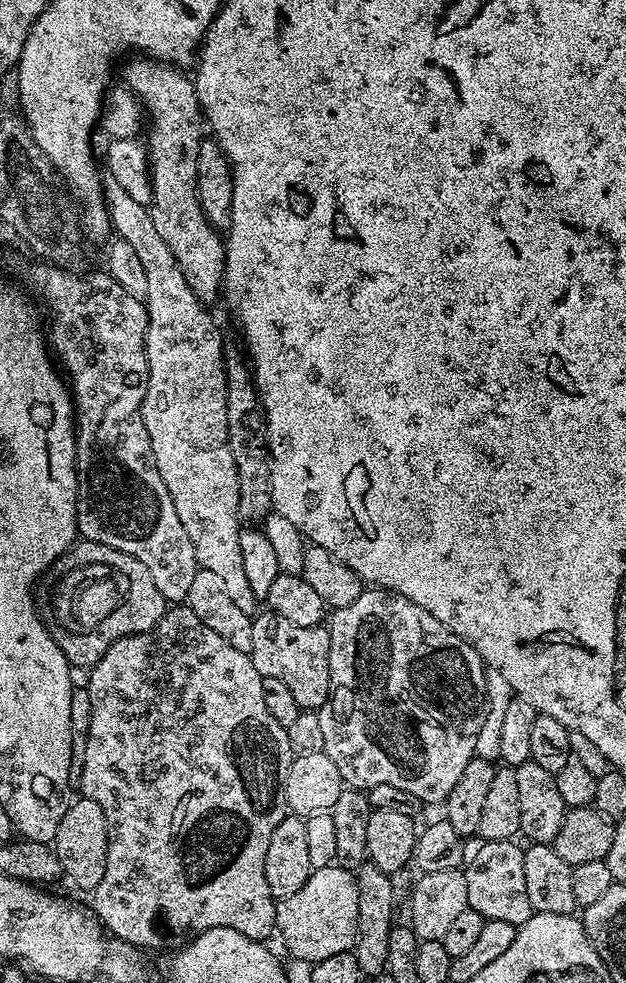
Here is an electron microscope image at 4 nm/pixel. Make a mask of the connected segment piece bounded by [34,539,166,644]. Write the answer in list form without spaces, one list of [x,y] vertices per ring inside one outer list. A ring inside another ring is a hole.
[[[81,539],[72,545],[68,551],[52,563],[51,568],[47,568],[43,576],[40,577],[34,588],[34,603],[37,612],[40,613],[41,620],[47,630],[54,630],[50,627],[50,620],[46,618],[46,612],[50,614],[52,610],[56,612],[56,620],[66,622],[68,626],[82,626],[82,630],[86,630],[84,626],[96,630],[100,634],[100,640],[108,640],[113,644],[118,638],[123,636],[133,636],[135,632],[148,632],[152,627],[163,618],[166,611],[166,601],[162,598],[162,594],[158,590],[158,586],[154,586],[154,578],[150,578],[150,570],[146,570],[146,566],[142,566],[142,562],[138,562],[138,558],[134,558],[130,554],[122,554],[122,550],[114,550],[110,546],[102,546],[98,542],[90,542]],[[102,558],[102,616],[98,616],[98,620],[82,620],[82,618],[68,618],[68,616],[60,616],[60,600],[58,600],[58,590],[56,590],[56,600],[50,606],[48,598],[50,594],[46,592],[48,588],[48,580],[52,578],[52,574],[56,576],[56,584],[60,584],[60,568],[68,568],[80,562],[88,562],[88,560],[96,560],[100,562]],[[112,602],[112,604],[106,604]]]

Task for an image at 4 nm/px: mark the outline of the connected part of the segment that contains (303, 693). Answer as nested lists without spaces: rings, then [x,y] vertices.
[[[267,610],[253,619],[254,646],[250,653],[254,670],[264,678],[278,678],[294,694],[302,710],[319,710],[328,700],[330,682],[330,638],[327,627],[294,626]]]

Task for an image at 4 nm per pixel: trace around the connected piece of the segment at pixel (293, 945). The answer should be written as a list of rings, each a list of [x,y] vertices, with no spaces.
[[[335,863],[325,868],[314,868],[306,886],[295,894],[283,897],[276,905],[275,931],[280,932],[284,948],[296,960],[305,960],[308,966],[322,962],[334,954],[352,952],[356,946],[358,926],[358,886],[356,877],[347,868]]]

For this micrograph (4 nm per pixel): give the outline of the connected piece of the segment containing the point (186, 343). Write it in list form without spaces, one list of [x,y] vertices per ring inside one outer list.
[[[111,178],[103,181],[102,191],[104,193],[104,206],[108,210],[108,222],[111,231],[113,233],[116,232],[115,235],[119,239],[130,242],[130,246],[134,246],[134,251],[138,254],[139,261],[142,262],[142,270],[146,274],[146,290],[144,291],[142,299],[148,305],[148,325],[146,326],[148,388],[144,391],[144,401],[140,407],[140,413],[142,414],[142,422],[146,426],[146,434],[150,434],[150,450],[154,454],[154,462],[158,466],[158,474],[162,474],[162,482],[166,482],[166,490],[170,490],[170,498],[174,502],[174,510],[178,510],[178,518],[182,518],[182,526],[186,530],[190,542],[194,542],[194,554],[196,555],[197,565],[206,570],[210,570],[224,583],[228,597],[242,609],[242,614],[255,617],[258,612],[258,607],[256,608],[258,597],[250,590],[250,581],[246,578],[246,569],[242,567],[242,549],[238,546],[242,521],[238,514],[238,470],[234,466],[234,454],[230,454],[228,423],[226,422],[226,394],[228,393],[228,383],[226,382],[226,374],[224,373],[224,350],[226,341],[220,337],[220,332],[216,329],[216,324],[212,321],[211,314],[208,313],[211,311],[205,305],[201,304],[200,300],[194,294],[194,290],[190,290],[190,286],[186,286],[186,278],[182,274],[182,270],[178,266],[174,254],[170,254],[170,246],[166,246],[166,242],[162,242],[162,238],[158,234],[158,229],[154,227],[151,211],[145,205],[134,202],[134,198],[130,198],[130,194],[126,194],[126,190],[122,190],[122,186],[118,186],[118,182],[114,182]]]

